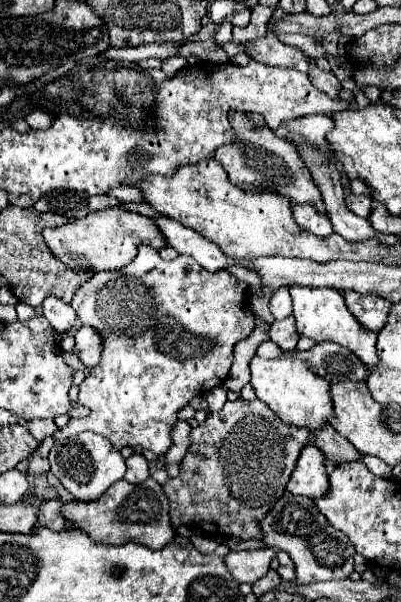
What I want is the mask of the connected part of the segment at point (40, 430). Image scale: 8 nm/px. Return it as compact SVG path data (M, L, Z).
M32 419L32 421L28 421L28 429L30 429L32 437L34 437L38 443L42 443L44 437L48 437L50 433L54 433L58 427L54 425L52 419Z

